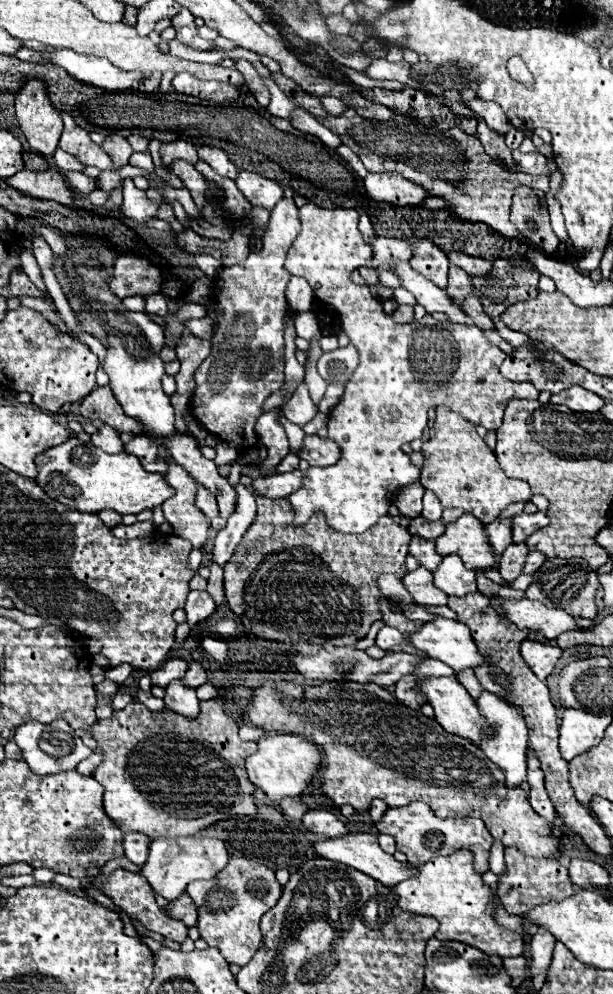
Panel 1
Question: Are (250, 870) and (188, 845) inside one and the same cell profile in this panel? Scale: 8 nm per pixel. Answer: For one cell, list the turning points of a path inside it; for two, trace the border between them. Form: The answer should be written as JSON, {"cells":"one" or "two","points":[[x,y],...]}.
{"cells":"two","points":[[186,893],[187,886],[191,882],[211,880],[211,878],[215,878],[215,876],[218,876],[219,872],[222,872],[227,867],[229,860]]}

